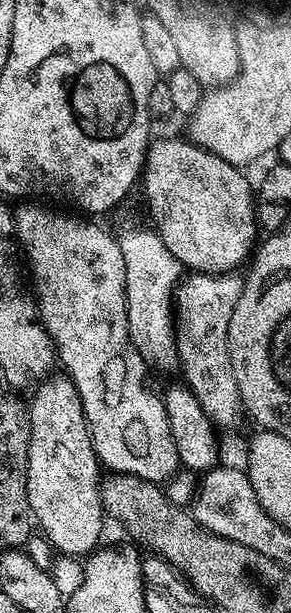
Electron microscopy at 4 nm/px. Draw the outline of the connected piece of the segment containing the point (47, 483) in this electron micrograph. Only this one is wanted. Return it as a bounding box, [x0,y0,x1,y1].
[26,372,104,556]

